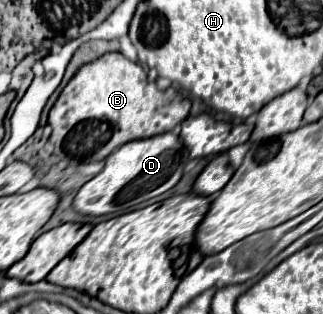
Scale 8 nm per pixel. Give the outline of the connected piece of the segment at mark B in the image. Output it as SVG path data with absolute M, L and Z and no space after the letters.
M112 51L82 65L62 89L48 115L52 127L50 143L64 167L76 165L82 159L98 161L132 139L144 139L174 129L188 113L188 97L180 95L174 87L160 89L156 81L146 77L146 71L138 63Z

